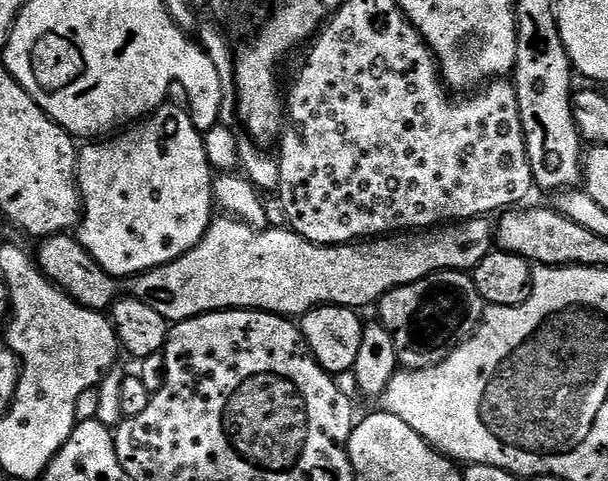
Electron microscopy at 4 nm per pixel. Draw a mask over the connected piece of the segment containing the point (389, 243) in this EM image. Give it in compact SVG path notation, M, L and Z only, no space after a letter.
M216 217L207 233L182 257L172 263L145 271L131 280L127 294L162 313L162 317L178 324L183 319L193 319L211 311L239 311L251 309L268 311L281 317L303 317L315 307L331 305L361 309L367 303L375 304L388 292L402 285L430 277L439 271L471 272L486 258L494 247L494 227L487 218L457 221L441 225L423 233L396 233L391 237L376 237L371 241L357 241L351 245L321 247L306 241L291 229L272 231L248 226L235 217Z

